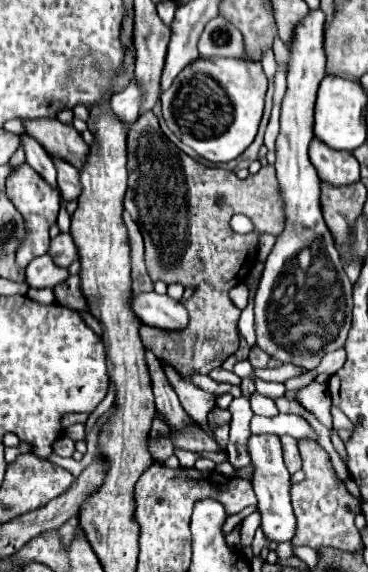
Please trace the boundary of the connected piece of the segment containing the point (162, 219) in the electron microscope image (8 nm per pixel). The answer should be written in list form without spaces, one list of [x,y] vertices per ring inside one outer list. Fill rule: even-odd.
[[[146,111],[128,131],[128,191],[124,209],[142,231],[148,273],[164,279],[172,277],[196,289],[194,297],[184,303],[190,317],[188,325],[178,331],[140,325],[144,347],[168,361],[180,375],[210,373],[238,349],[236,325],[240,309],[230,301],[228,291],[242,283],[256,263],[260,235],[280,235],[286,225],[284,199],[274,167],[262,167],[246,179],[238,179],[226,169],[206,167],[174,147],[158,127],[156,115]],[[236,213],[252,221],[252,233],[240,235],[232,231],[230,219]]]

